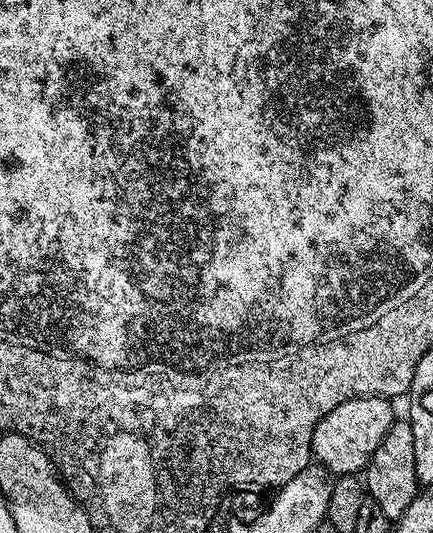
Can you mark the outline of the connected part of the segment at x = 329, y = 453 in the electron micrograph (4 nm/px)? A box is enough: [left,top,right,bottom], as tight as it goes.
[310,396,396,476]

